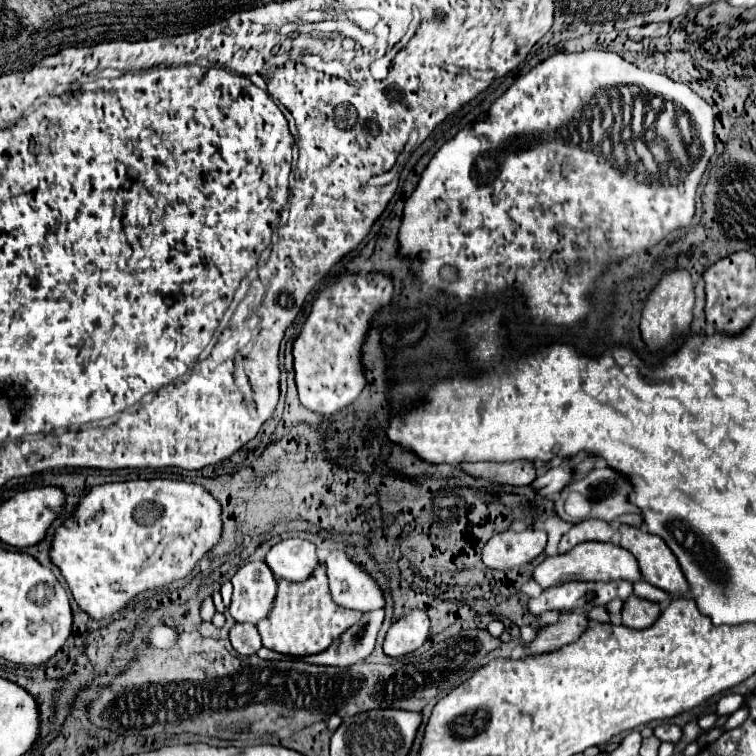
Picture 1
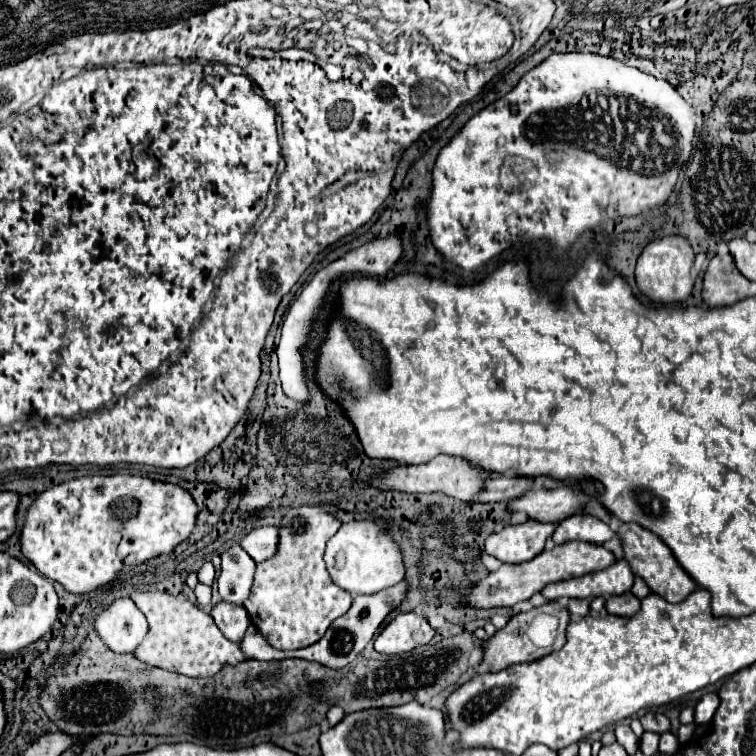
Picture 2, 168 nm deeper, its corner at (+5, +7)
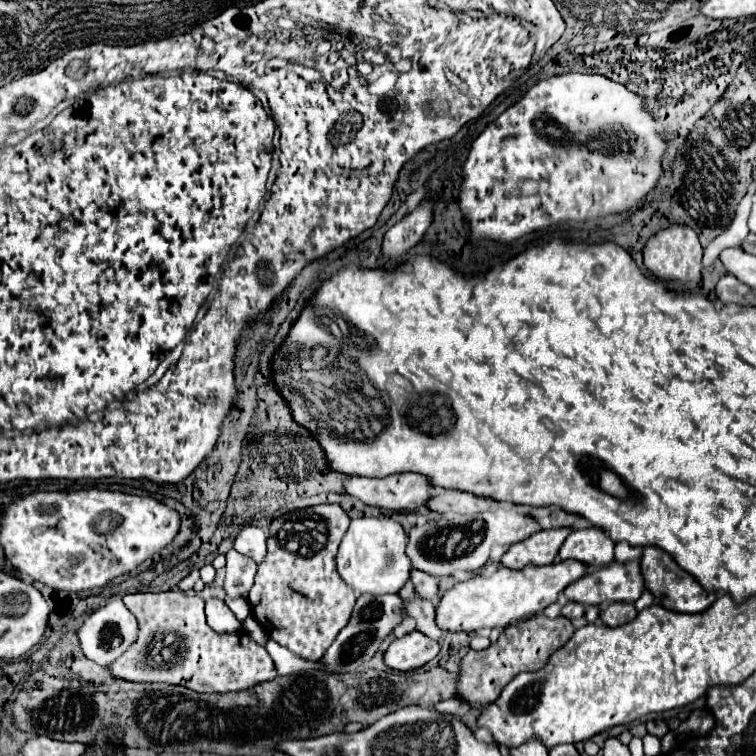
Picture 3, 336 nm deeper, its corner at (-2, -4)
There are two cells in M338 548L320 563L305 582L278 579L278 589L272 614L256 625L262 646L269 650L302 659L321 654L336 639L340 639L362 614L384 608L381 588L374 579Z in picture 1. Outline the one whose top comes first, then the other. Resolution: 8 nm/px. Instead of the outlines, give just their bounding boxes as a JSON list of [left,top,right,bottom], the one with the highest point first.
[[325,548,384,614],[256,563,362,659]]

